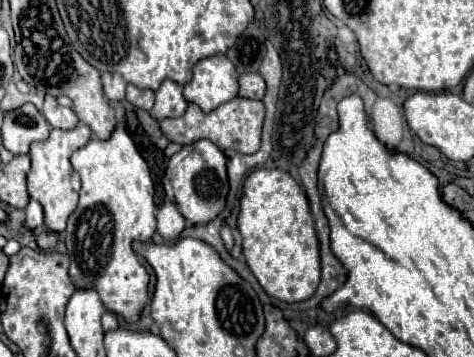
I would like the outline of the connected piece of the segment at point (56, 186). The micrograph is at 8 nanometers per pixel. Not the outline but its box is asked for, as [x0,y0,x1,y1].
[28,124,92,232]

